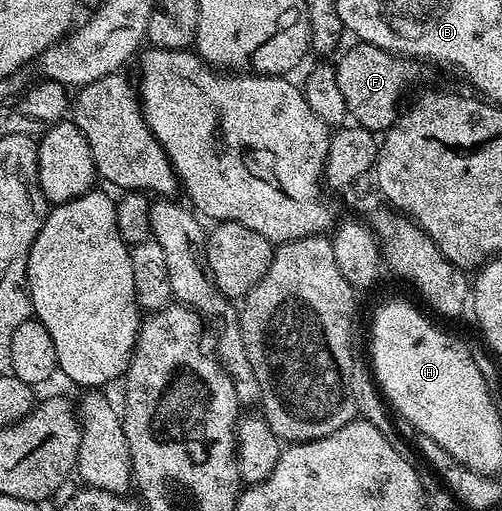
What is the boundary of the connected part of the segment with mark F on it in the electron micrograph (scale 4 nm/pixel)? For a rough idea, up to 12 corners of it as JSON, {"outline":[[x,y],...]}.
{"outline":[[358,41],[334,63],[357,126],[397,121],[423,64]]}

